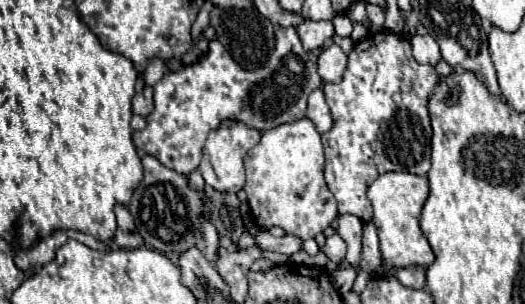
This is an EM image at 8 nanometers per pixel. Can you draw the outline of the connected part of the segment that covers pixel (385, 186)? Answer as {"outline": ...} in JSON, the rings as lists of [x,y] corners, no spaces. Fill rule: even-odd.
{"outline":[[[387,172],[381,174],[367,190],[367,198],[373,204],[373,224],[379,230],[381,254],[383,260],[397,266],[429,266],[435,260],[435,254],[419,228],[419,216],[423,204],[429,196],[429,182],[425,176],[415,176],[409,172]]]}

